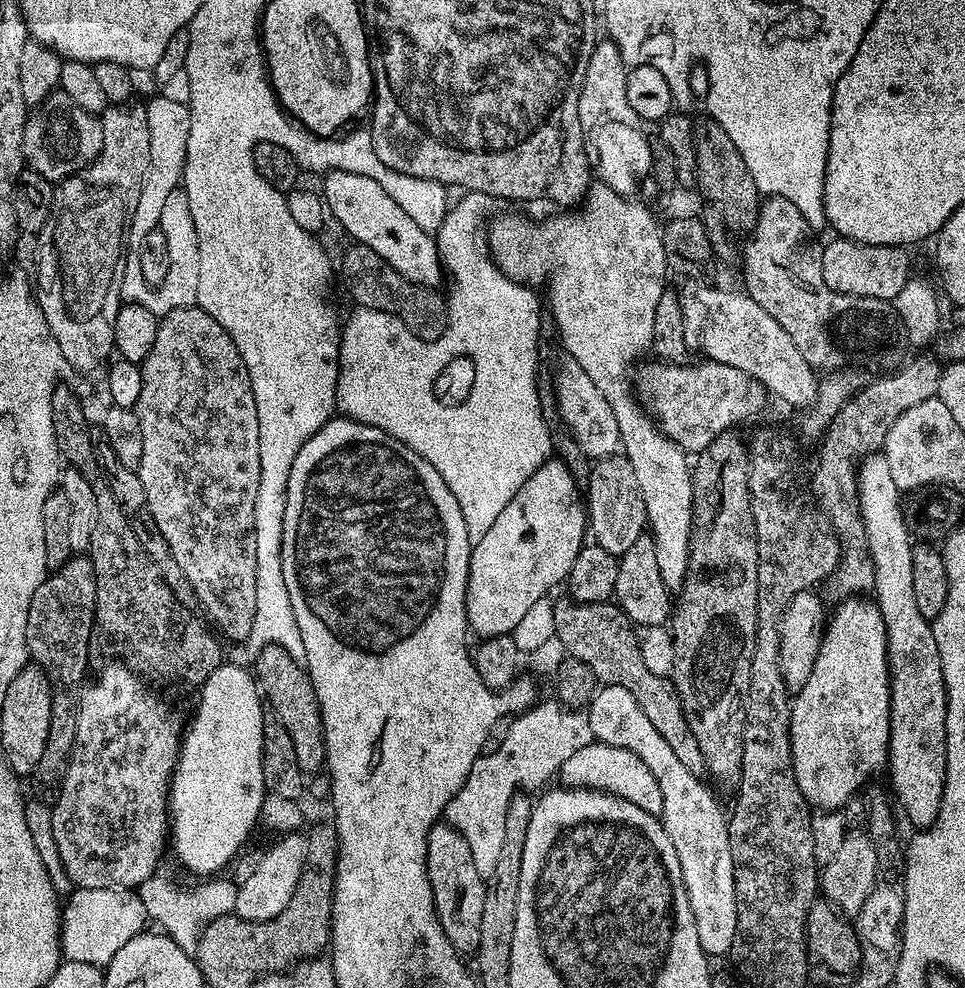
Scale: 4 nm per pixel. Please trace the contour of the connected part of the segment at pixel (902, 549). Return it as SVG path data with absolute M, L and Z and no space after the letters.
M883 451L871 452L860 462L860 468L856 472L858 482L858 498L860 499L860 509L862 518L866 522L866 538L870 546L870 558L874 562L874 599L880 608L880 613L886 626L886 642L888 643L888 677L890 678L890 742L888 743L888 766L886 776L892 779L891 795L895 803L904 811L904 816L913 824L913 829L923 830L932 825L938 818L938 810L942 806L942 794L944 793L944 783L946 782L946 710L948 709L948 691L944 685L944 675L942 674L942 658L938 658L938 642L934 642L934 634L929 620L922 618L922 613L918 610L918 601L914 599L914 566L912 565L912 549L914 547L913 537L908 530L908 524L904 521L904 508L900 499L902 493L898 486L894 486L894 477L890 475L890 466L886 463Z

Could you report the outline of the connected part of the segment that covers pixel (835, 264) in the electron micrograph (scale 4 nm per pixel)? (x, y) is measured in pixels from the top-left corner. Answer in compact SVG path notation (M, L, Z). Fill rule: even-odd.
M832 238L827 245L823 245L820 257L822 258L822 278L830 290L838 294L850 294L851 296L873 296L879 300L892 302L896 295L901 293L910 277L908 271L908 256L903 247L894 244L859 244L856 240Z

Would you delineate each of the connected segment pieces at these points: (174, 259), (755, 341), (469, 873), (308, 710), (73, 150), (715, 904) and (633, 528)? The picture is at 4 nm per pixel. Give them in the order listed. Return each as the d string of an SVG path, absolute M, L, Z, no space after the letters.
M183 187L175 188L173 193L167 196L159 228L162 230L162 234L166 234L166 246L170 246L170 274L166 274L164 281L155 287L144 283L144 279L141 277L124 277L120 295L125 301L146 306L146 310L150 310L157 318L163 318L168 312L193 307L198 294L198 234L194 230L194 218L190 218L190 206L186 202Z
M694 280L688 281L678 295L682 306L683 316L683 337L686 338L689 349L700 350L703 357L722 362L724 365L734 366L735 369L742 370L743 373L750 374L751 377L759 381L769 393L788 404L793 404L799 410L807 409L812 405L817 396L819 379L815 369L802 357L798 351L798 346L790 339L790 334L783 330L782 326L775 322L774 318L767 314L758 302L754 302L745 291L726 290L724 288L714 288L712 286L698 286Z
M437 822L428 831L426 866L434 894L434 906L442 922L442 930L446 930L446 938L450 938L457 952L475 953L478 938L482 938L482 902L486 880L474 866L474 858L470 854L470 846L466 846L466 838L462 838L462 834L458 834L458 830L454 830L451 824Z
M265 644L259 651L254 675L271 715L280 720L282 726L286 726L287 732L290 733L298 766L306 774L312 774L319 768L321 771L326 764L322 710L318 706L318 694L310 682L305 665L290 658L290 654L286 654L286 650L282 650L282 646L277 644Z
M51 92L48 97L35 105L28 113L28 121L22 134L22 146L24 147L24 162L31 171L42 174L42 178L59 182L65 180L67 176L73 176L95 160L96 155L102 150L102 126L99 119L93 113L82 110L82 106L77 106L66 95L65 92Z
M603 685L586 711L590 718L590 730L599 743L622 746L638 754L638 758L650 766L650 774L658 778L658 786L662 788L659 817L664 821L666 834L670 834L670 842L674 842L674 850L678 850L678 862L682 862L682 878L686 882L690 910L694 910L698 942L702 942L702 950L709 957L727 957L732 951L738 926L738 910L734 890L734 858L730 854L725 809L723 812L719 802L712 797L713 789L707 783L704 785L701 777L690 774L690 770L682 766L682 761L674 755L674 750L670 750L666 738L654 730L650 718L642 714L642 706L638 706L638 702L634 702L622 686Z
M623 454L608 456L591 465L586 483L586 524L591 539L610 555L623 558L626 550L641 543L640 534L646 530L644 496L634 474L634 466L630 466L627 456Z

